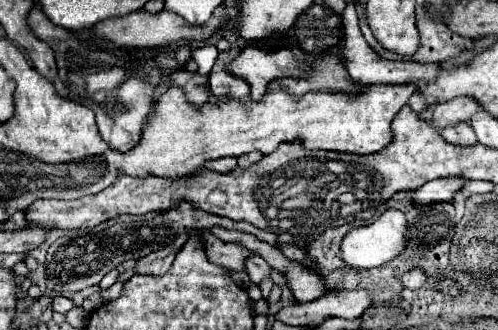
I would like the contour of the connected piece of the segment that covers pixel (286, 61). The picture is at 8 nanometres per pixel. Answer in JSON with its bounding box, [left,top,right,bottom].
[230,45,302,99]

